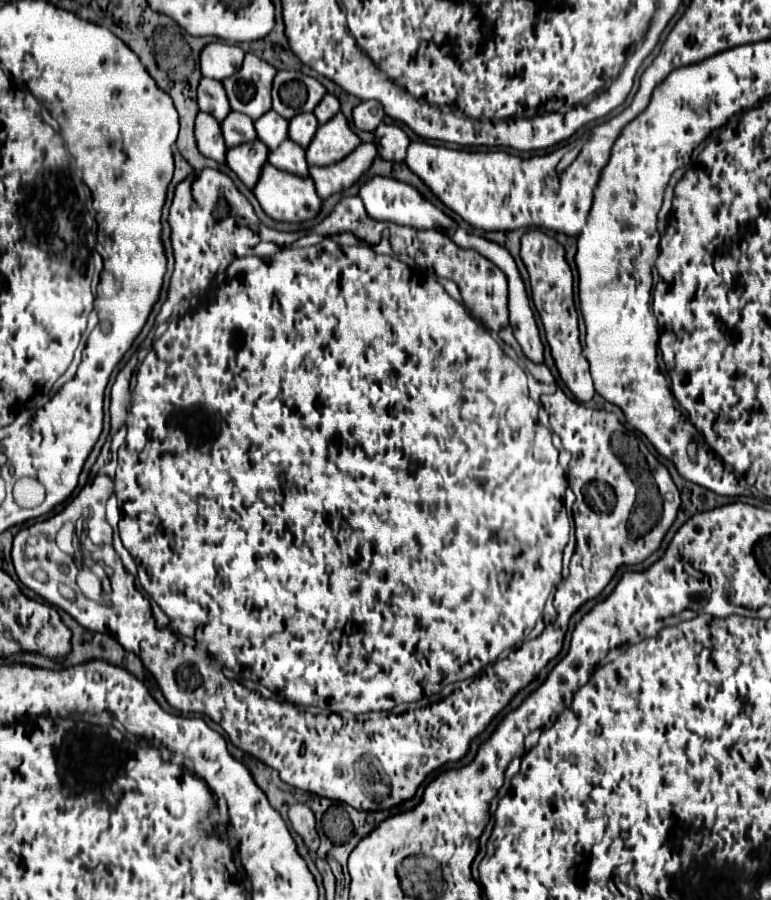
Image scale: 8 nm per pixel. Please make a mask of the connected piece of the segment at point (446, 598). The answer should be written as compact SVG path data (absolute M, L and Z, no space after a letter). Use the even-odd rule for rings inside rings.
M203 169L203 171L195 171L195 173L191 173L191 175L189 175L189 177L187 177L187 179L185 179L185 181L181 181L181 183L179 183L179 185L177 185L177 189L175 189L175 197L173 197L173 203L171 203L171 209L169 209L169 219L167 219L167 221L169 221L169 225L171 225L171 245L173 245L173 255L175 255L175 271L173 271L173 277L171 277L171 285L169 285L169 295L167 295L167 301L165 301L165 303L163 303L163 311L171 311L171 305L177 305L177 303L179 303L179 301L181 301L181 299L183 299L183 295L187 295L187 289L193 289L193 285L195 285L195 283L197 283L197 273L217 273L217 271L221 271L221 267L227 267L227 265L229 265L229 267L227 267L227 269L225 269L225 271L223 271L223 273L217 273L217 275L213 275L213 277L211 277L211 281L209 281L209 285L207 285L207 287L205 287L205 289L201 289L201 291L193 291L193 297L189 297L189 299L187 299L187 301L183 301L183 303L187 303L187 305L181 305L181 307L179 307L179 309L177 309L177 313L175 313L175 315L173 315L173 317L171 317L171 323L169 323L169 327L167 327L167 331L165 331L165 333L163 333L163 335L161 335L161 337L159 337L159 339L157 339L157 341L153 341L153 347L151 347L151 351L149 351L149 355L147 355L147 357L145 357L145 361L143 361L143 363L141 363L141 367L139 367L139 371L137 371L137 385L135 385L135 389L133 389L133 393L131 393L131 411L129 411L129 415L127 415L127 421L125 421L125 423L127 423L127 427L126 427L126 426L125 426L125 425L123 425L123 426L122 426L122 427L121 427L121 428L120 428L120 429L119 429L119 430L118 430L118 432L117 432L117 433L116 433L116 434L115 434L115 435L113 435L113 436L112 436L112 437L126 437L126 434L127 434L127 439L125 439L125 443L123 443L123 445L121 445L121 443L120 443L120 442L119 442L119 441L118 441L118 440L119 440L119 439L116 439L116 440L115 440L115 441L114 441L114 442L112 442L112 445L111 445L111 451L112 451L112 461L115 461L115 462L114 462L114 463L115 463L115 464L112 464L112 467L109 467L109 465L106 465L106 466L105 466L105 467L103 467L103 468L102 468L102 470L101 470L101 471L102 471L102 472L104 472L104 473L105 473L105 474L107 474L107 475L105 475L105 474L99 474L99 475L97 475L97 476L95 476L95 477L94 477L94 478L92 478L92 479L91 479L91 480L89 480L89 481L88 481L88 483L87 483L87 484L86 484L86 485L85 485L85 486L84 486L84 487L83 487L83 488L82 488L82 490L81 490L81 491L80 491L80 493L86 493L86 504L87 504L87 498L88 498L88 505L89 505L89 509L90 509L90 515L91 515L91 541L93 541L93 545L97 545L97 547L101 547L101 549L99 549L99 551L101 551L101 553L103 553L103 561L105 561L105 567L107 567L107 571L109 571L109 581L111 581L111 593L109 593L109 595L107 595L107 597L109 597L109 599L111 599L111 601L113 601L113 607L103 607L103 605L101 605L101 603L95 603L95 601L91 601L91 599L87 599L87 597L85 597L85 595L83 595L83 593L81 593L81 591L79 591L79 587L77 587L77 583L75 583L75 575L77 575L77 565L75 565L75 563L73 563L73 561L71 561L71 557L69 557L69 555L65 555L65 553L63 553L63 551L61 551L61 549L59 549L59 547L55 547L55 539L53 539L53 537L55 537L55 517L51 517L51 519L47 519L47 521L41 521L41 523L35 523L35 525L31 525L31 527L27 527L27 529L21 529L21 531L19 531L19 533L17 533L17 535L15 535L15 539L13 539L13 551L11 551L11 559L13 559L13 565L15 565L15 571L17 571L17 577L19 577L19 581L21 581L21 583L23 583L23 585L25 585L25 587L29 587L29 589L31 589L31 591L35 591L35 593L37 593L37 595L41 595L41 597L43 597L43 599L45 599L45 601L47 601L47 603L51 603L51 605L55 605L55 607L59 607L59 609L63 609L63 611L65 611L65 613L69 613L69 615L71 615L71 617L73 617L73 619L77 619L77 623L81 623L81 625L83 625L83 627L85 627L85 629L89 629L89 631L101 631L101 633L109 633L109 635L113 635L113 637L115 637L115 639L117 639L117 641L121 641L121 647L125 647L125 649L127 649L127 651L133 651L133 653L135 653L135 655L137 655L137 657L139 657L139 659L141 659L141 661L143 661L143 665L145 665L145 667L147 667L147 669L149 669L149 671L151 671L151 675L153 675L153 677L155 677L155 681L157 681L157 685L159 685L159 687L161 687L161 691L163 691L163 695L165 695L165 699L167 699L167 701L169 701L169 705L171 705L171 707L173 707L173 709L177 709L177 711L189 711L189 713L201 713L201 715L207 715L207 717L211 717L211 719L213 719L213 721L215 721L215 723L219 723L219 725L221 725L221 727L223 727L223 729L225 729L225 731L227 731L227 735L229 735L229 741L231 741L231 743L233 743L233 745L235 745L235 747L239 747L239 749L241 749L241 751L245 751L245 753L249 753L249 755L253 755L253 757L257 757L257 759L259 759L259 761L263 761L263 763L265 763L265 765L267 765L267 767L271 767L271 769L275 769L275 771L277 771L277 773L279 773L279 777L281 777L281 781L285 781L285 783L287 783L287 785L291 785L291 787L297 787L297 789L301 789L301 791L309 791L309 793L315 793L315 795L319 795L319 797L327 797L327 799L337 799L337 801L343 801L343 803L347 803L347 805L351 805L351 807L355 807L355 809L361 809L361 811L381 811L381 809L391 809L391 807L397 807L397 805L401 805L401 803L403 803L403 801L409 801L409 799L413 799L413 797L415 797L415 793L417 793L417 789L419 789L419 785L421 785L421 783L423 783L423 781L425 781L425 779L427 779L427 775L429 775L429 773L433 773L433 771L435 771L435 769L439 769L439 767L443 767L443 765L445 765L445 763L457 763L457 761L459 761L459 759L461 759L461 757L465 757L465 753L467 753L467 751L469 751L469 745L471 745L471 741L473 741L473 739L475 739L475 737L479 737L479 735L481 735L481 733L483 733L483 731L485 731L485 729L487 729L487 725L489 725L489 723L491 723L491 721L493 721L493 719L495 719L495 717L497 717L497 715L499 715L499 713L501 713L501 711L503 711L503 709L505 709L505 707L507 707L507 705L509 705L509 701L511 701L511 699L513 699L513 695L517 695L517 691L519 691L519 689L525 689L525 687L527 687L527 685L529 685L529 683L531 683L531 681L535 681L535 679L537 679L537 677L539 677L539 671L541 671L541 669L543 669L543 667L545 667L545 665L547 665L547 661L549 661L549 659L553 659L553 657L555 657L555 655L559 655L559 653L561 653L561 647L563 647L563 637L565 637L565 633L567 633L567 627L569 627L569 619L571 619L571 617L573 617L573 613L575 613L575 611L577 611L577 609L579 609L579 607L581 607L581 605L583 605L583 603L587 603L587 601L591 601L591 599L595 599L595 597L597 597L597 595L601 595L601 591L603 591L603 589L605 589L605 587L607 587L607 585L609 585L609 581L611 581L611 579L613 579L613 575L615 575L615 571L617 571L617 569L619 569L619 567L623 567L623 565L639 565L639 563L643 563L643 561L645 561L645 559L647 559L647 557L649 557L649 555L653 555L653 553L655 553L655 551L657 551L657 549L659 549L659 545L661 545L661 541L663 541L663 537L665 537L665 533L667 533L667 531L669 531L669 527L671 527L671 525L673 525L673 521L675 521L675 519L677 519L677 511L679 511L679 505L681 505L681 499L679 499L679 491L677 491L677 487L675 487L675 483L673 483L673 481L671 481L671 475L669 475L669 471L667 471L667 469L665 469L665 465L661 465L661 463L659 463L659 461L657 461L657 459L655 459L655 457L653 457L653 455L649 455L649 451L645 451L645 449L643 449L643 445L641 445L641 437L639 437L639 435L637 435L637 433L633 433L633 431L629 431L629 429L625 429L625 427L623 427L623 425L621 425L621 423L619 423L619 421L617 421L617 419L615 419L615 417L613 417L613 415L609 415L609 413L605 413L605 411L599 411L599 409L589 409L589 407L585 407L585 405L581 405L581 403L577 403L577 401L573 401L573 399L567 399L567 397L565 397L565 395L563 395L563 393L561 393L561 391L559 391L559 393L553 393L553 395L543 395L543 397L541 397L541 403L543 403L543 407L545 407L545 411L547 411L547 415L549 415L549 425L551 425L551 429L553 429L553 431L555 431L555 433L557 433L557 434L555 434L555 433L554 433L554 432L553 432L553 431L552 431L552 442L553 442L553 443L551 443L551 431L549 431L549 429L547 429L547 427L543 427L543 425L541 425L541 421L539 421L539 417L537 417L537 411L539 411L539 407L537 407L537 403L535 403L535 401L533 401L533 399L531 399L531 397L529 397L529 391L527 391L527 379L525 379L525 377L527 377L527 375L525 375L525 371L523 371L523 369L521 369L521 367L519 367L519 365L517 365L517 363L515 363L515 361L513 361L513 359L511 359L511 357L507 357L507 355L505 355L505 353L503 353L503 349L501 349L501 347L499 347L499 343L497 343L497 341L495 341L495 339L493 339L493 337L491 337L491 335L489 335L489 331L487 331L487 329L485 329L485 333L483 333L483 325L481 325L481 323L485 323L485 325L487 325L487 327L489 327L489 329L491 329L491 331L495 331L495 333L497 333L497 335L499 335L499 339L501 339L501 341L505 341L505 343L509 343L509 345L515 345L515 337L513 337L513 329L511 329L511 325L509 325L509 323L507 323L507 319L509 319L509 313L507 313L507 279L505 279L505 275L503 275L503 271L501 271L501 269L497 269L497 267L495 267L495 265L493 265L493 263L489 263L489 259L485 259L485 257L483 257L483 255L479 255L479 253L477 253L477 251L471 251L471 249L461 249L461 247L457 247L457 245L455 245L455 243L453 243L453 241L451 241L451 239L449 239L449 237L445 237L445 235L443 235L443 233L439 233L439 231L415 231L415 229L411 229L411 227L399 227L399 225L393 225L393 223L379 223L379 221L375 221L375 219L371 219L371 217L369 217L369 215L367 215L367 213L365 213L365 207L363 207L363 203L361 203L361 199L359 199L359 197L343 197L343 199L341 199L341 201L339 201L339 203L337 203L337 205L335 205L335 207L333 207L333 211L331 211L331 213L329 213L329 215L327 215L327 217L325 217L325 219L323 219L323 221L321 221L321 223L319 223L319 225L315 225L315 227L313 227L313 231L315 231L315 233L319 233L319 235L323 235L323 237L325 237L325 241L321 241L321 243L317 243L317 245L313 245L313 247L303 247L303 249L297 249L297 247L283 247L283 251L277 251L277 253L273 253L273 255L269 255L269 257L257 257L257 255L253 255L253 247L255 247L255 245L257 245L257 243L259 243L259 241L261 241L261 239L259 239L259 231L261 231L261 223L259 223L259 219L257 219L257 215L255 215L255 211L253 211L253 207L251 207L251 203L249 203L249 201L247 201L247 199L245 199L245 197L243 197L243 195L241 195L241 193L239 193L239 191L237 191L237 187L235 187L235 183L233 183L233 181L231 181L231 177L227 177L227 175L225 175L225 173L221 173L221 171L217 171L217 169ZM383 229L387 229L387 231L389 231L389 235L391 235L391 247L393 247L393 253L395 253L395 255L399 255L399 253L407 253L407 255L409 255L409 257L413 257L413 259L415 259L415 261L417 261L417 265L421 265L421 267L429 267L429 269L431 269L431 271L435 271L435 273L437 273L437 275L439 275L439 277L445 277L445 279L451 279L451 281L453 281L453 283L455 283L455 285L457 285L457 287L459 287L459 291L461 291L461 297L463 297L463 303L465 303L465 307L467 307L467 309L469 309L469 311L471 311L471 313L473 313L473 317L477 317L477 319L481 319L481 323L479 323L479 321L477 321L477 319L473 319L473 317L471 317L471 315L469 315L469 313L465 313L465 307L463 307L463 305L461 305L461 303L457 303L457 301L455 301L455 299L453 299L453 297L449 297L449 293L447 293L447 291L445 291L445 289L443 289L443 285L441 285L441 283L439 283L439 281L437 281L437 279L435 279L435 275L431 275L431 273L429 273L429 271L427 271L427 269L421 269L421 267L417 267L417 265L407 265L407 263L403 263L403 261L399 261L399 259L395 259L395 257L387 257L387 255L379 255L379 253L373 253L373 251L371 251L371 249L369 249L369 247L365 247L365 245L353 245L353 247L349 247L349 245L339 245L339 243L337 243L337 242L336 242L336 241L334 241L334 240L333 240L333 239L332 239L332 238L328 238L328 239L327 239L327 237L329 237L329 235L337 235L337 233L345 233L345 231L347 231L347 233L353 233L353 235L355 235L355 237L357 237L357 239L359 239L359 241L365 241L365 243L369 243L369 245L373 245L373 243L377 243L377 241L379 241L379 239L381 239L381 231L383 231ZM118 449L119 449L119 467L117 467L117 475L115 475L115 494L114 494L114 493L113 493L113 492L114 492L114 482L113 482L113 479L112 479L112 478L114 478L114 474L115 474L115 471L114 471L114 470L115 470L115 467L116 467L116 466L114 466L114 465L116 465L116 464L117 464L117 451L118 451ZM135 584L136 584L136 587L137 587L137 588L138 588L138 590L139 590L139 591L141 591L141 592L142 592L142 593L144 593L144 594L145 594L145 595L149 595L149 597L151 597L151 599L153 599L153 609L152 609L152 613L151 613L151 605L149 605L149 601L147 601L147 599L145 599L145 597L143 597L143 595L141 595L141 593L139 593L139 591L137 591L137 589L135 589ZM555 585L557 585L557 593L555 593L555 609L557 609L557 621L555 621L555 623L557 623L557 627L555 627L555 629L545 629L545 627L546 627L546 625L545 625L545 623L544 623L544 621L538 621L538 622L537 622L537 619L539 619L539 617L541 617L541 613L543 613L543 605L545 605L545 601L547 601L547 597L549 597L549 593L551 593L551 591L553 591L553 589L555 589ZM65 589L71 589L71 591L73 591L73 597L71 597L71 599L67 599L67 597L65 597ZM170 619L171 619L171 627L173 627L173 629L175 629L175 631L177 631L177 633L181 633L181 635L183 635L183 637L191 637L191 639L193 639L193 641L195 641L195 643L191 643L191 641L183 641L183 639L179 639L179 637L177 637L177 635L173 635L173 631L169 631L169 627L167 627L167 629L163 629L163 631L159 631L159 629L161 629L161 628L163 628L163 627L165 627L165 626L167 626L167 625L168 625L168 624L169 624L169 623L170 623ZM529 633L530 633L530 637L531 637L531 638L536 638L536 637L537 637L537 639L533 639L533 641L525 641L525 637L527 637L527 635L529 635ZM195 645L199 645L199 647L203 647L203 649L205 649L205 651L207 651L207 653L209 653L209 655L213 655L213 657L215 657L215 659L211 659L211 657L207 657L207 655L205 655L205 651L197 651L197 647L195 647ZM221 665L225 665L225 667L229 667L229 669L231 669L231 671L235 671L235 673L237 673L237 675L241 675L241 677L243 677L243 679L249 679L249 681L255 681L255 683L259 683L259 685L263 685L263 687L267 687L267 689L269 689L269 691L273 691L273 693L275 693L275 695L279 695L279 697L283 697L283 701L275 701L275 699L265 699L265 697L261 697L261 693L259 693L259 691L255 691L255 689L247 689L247 687L245 687L245 685L241 685L241 683L237 683L237 681L231 681L231 679L227 679L227 677L225 677L225 675L223 675L223 673L221 673ZM463 679L469 679L469 687L453 687L453 689L451 689L451 691L447 691L447 695L445 695L445 697L443 697L443 699L441 699L441 696L440 696L440 695L437 695L437 698L436 698L436 696L432 696L432 697L431 697L431 695L435 695L435 693L441 693L441 689L443 689L443 687L445 687L445 685L451 685L451 683L457 683L457 681L463 681ZM299 705L313 705L313 707L319 707L319 709L327 709L327 711L331 711L331 713L319 713L319 715L311 715L311 713L309 713L309 712L307 712L307 711L302 711L302 710L301 710L301 709L300 709L300 708L299 708Z

